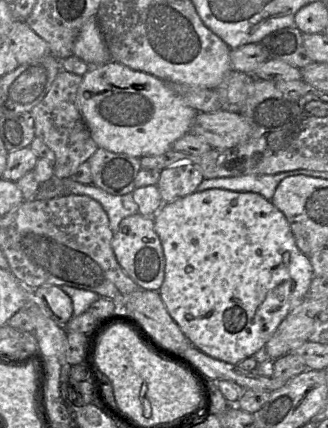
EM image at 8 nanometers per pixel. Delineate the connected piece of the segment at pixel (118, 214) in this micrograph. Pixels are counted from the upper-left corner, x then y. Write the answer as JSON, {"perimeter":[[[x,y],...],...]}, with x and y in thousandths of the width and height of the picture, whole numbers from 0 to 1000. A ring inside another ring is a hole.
{"perimeter":[[[220,418],[177,423],[189,423],[198,430],[207,451],[265,456],[299,470],[329,505],[332,526],[345,542],[357,537],[375,509],[424,498],[402,451],[348,456],[284,428],[250,430]]]}

